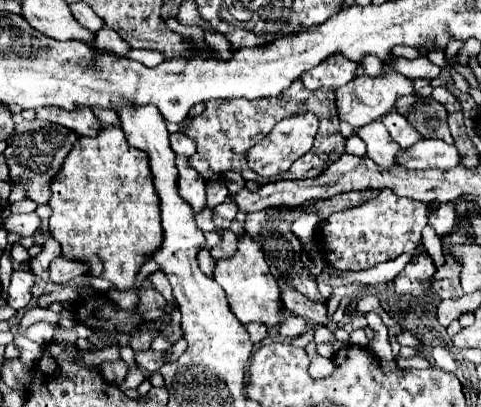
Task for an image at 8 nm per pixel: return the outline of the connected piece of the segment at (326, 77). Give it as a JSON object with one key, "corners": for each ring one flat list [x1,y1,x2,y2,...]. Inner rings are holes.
{"corners":[[331,55,331,59,325,59,301,77,307,89,337,89,351,79,355,79,355,63,351,63,351,59,343,59,343,55]]}

